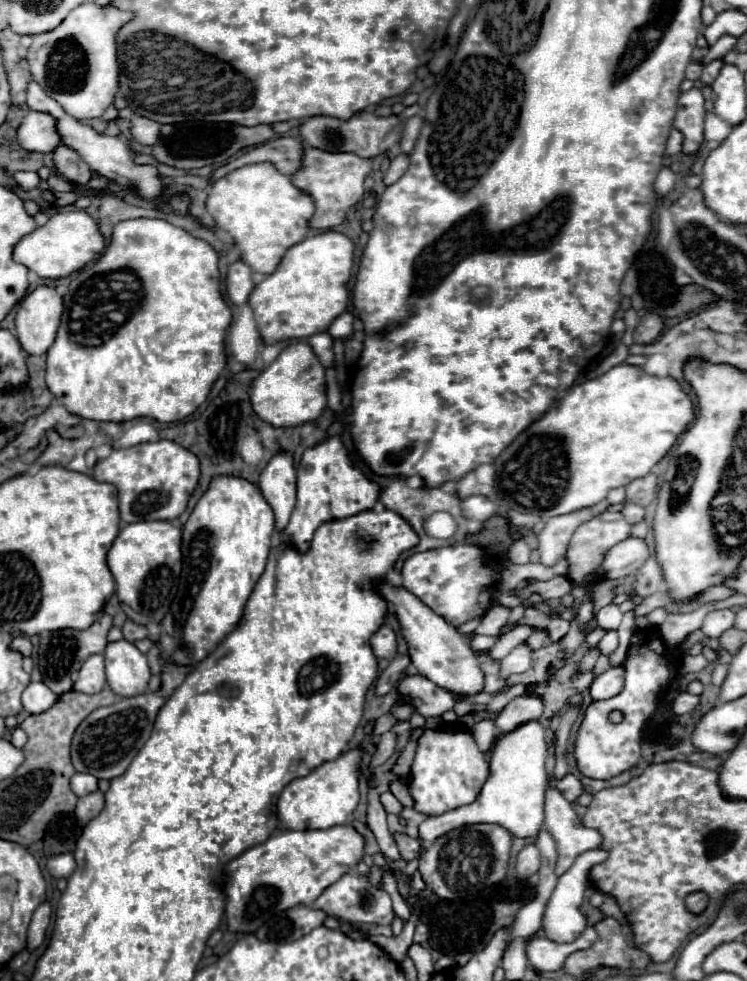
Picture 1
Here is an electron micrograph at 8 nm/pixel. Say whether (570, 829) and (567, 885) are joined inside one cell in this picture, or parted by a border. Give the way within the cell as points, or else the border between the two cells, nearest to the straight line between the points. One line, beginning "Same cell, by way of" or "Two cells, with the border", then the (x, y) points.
Two cells, with the border (559, 877), (562, 874), (565, 874), (572, 867), (572, 864), (575, 862), (575, 859), (580, 854), (601, 847)

